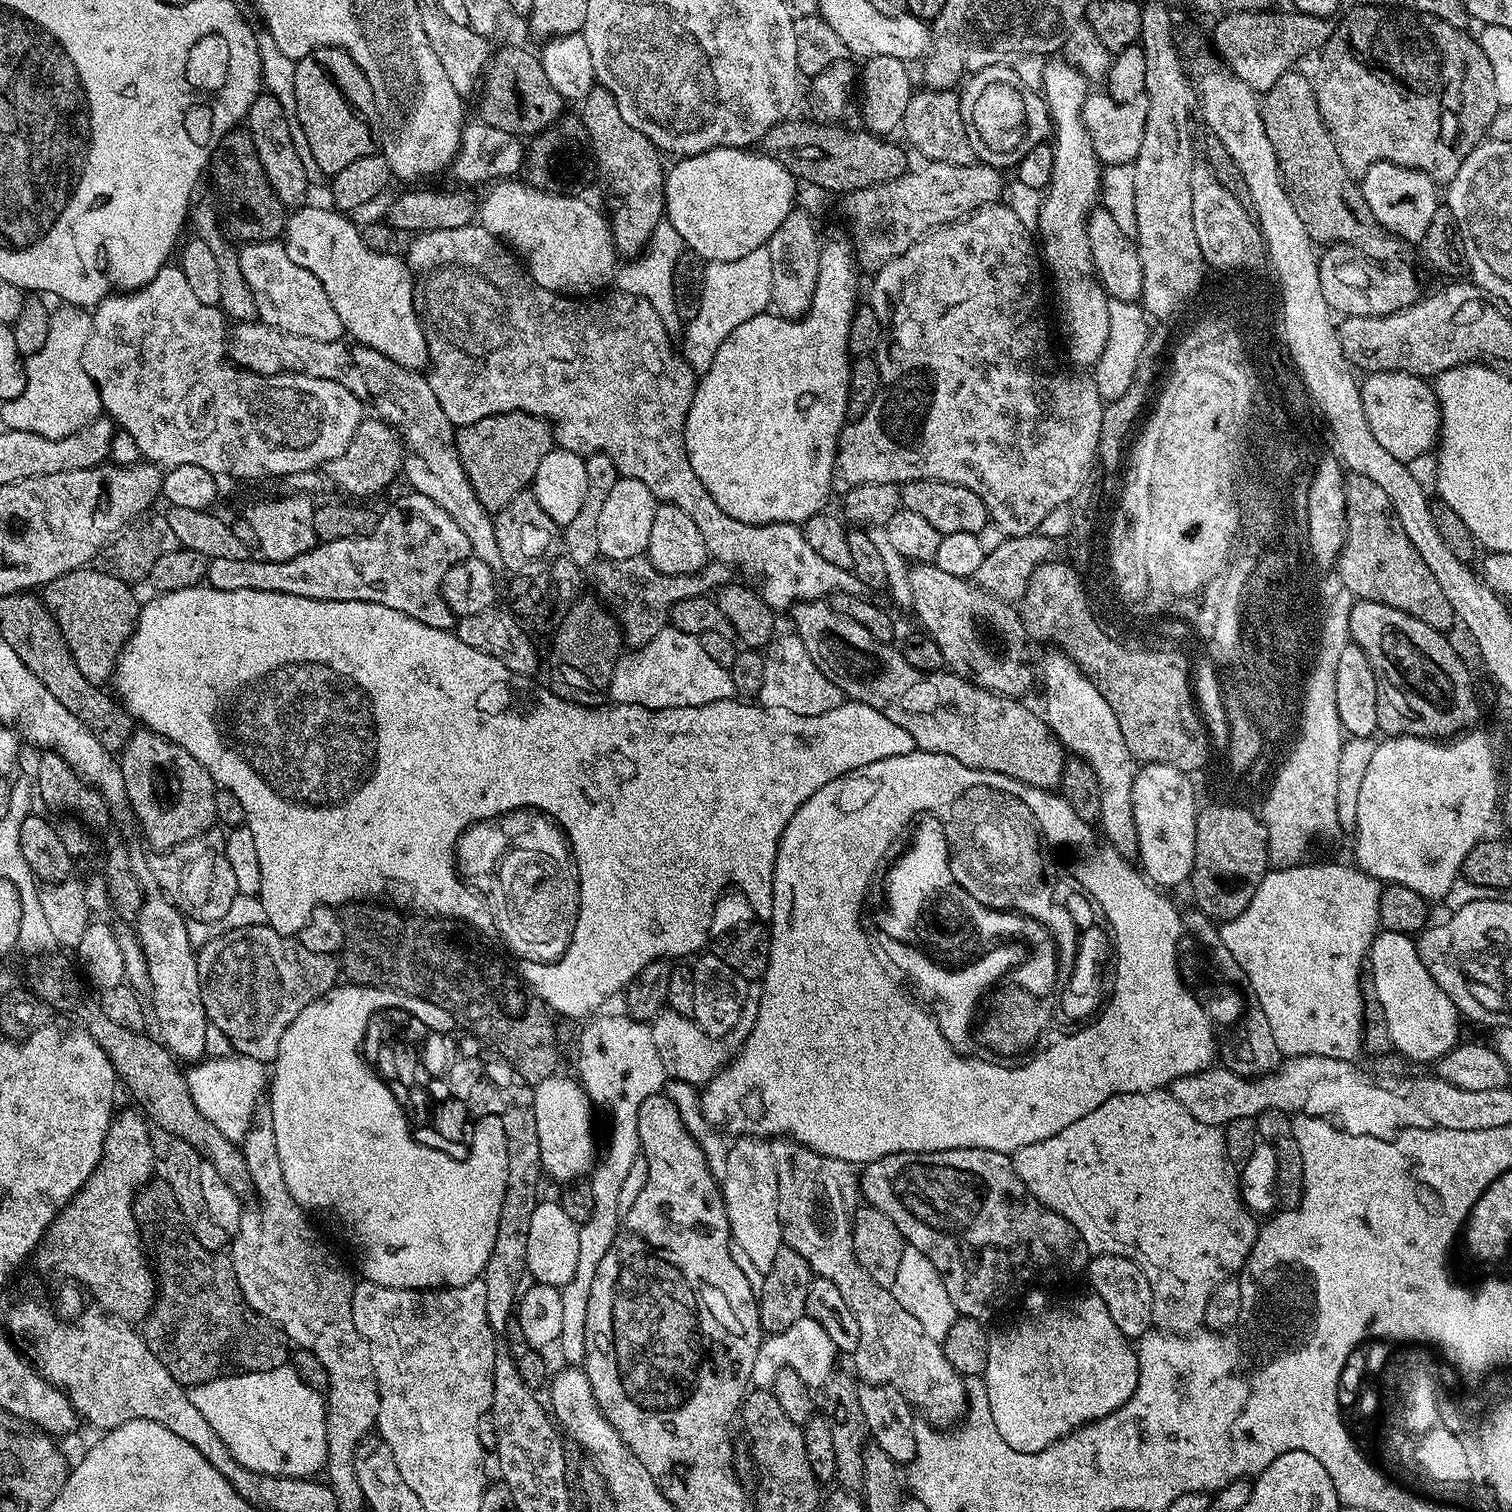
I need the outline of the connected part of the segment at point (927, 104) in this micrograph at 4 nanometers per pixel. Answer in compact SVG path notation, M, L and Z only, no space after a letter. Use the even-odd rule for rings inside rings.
M913 91L910 102L906 106L902 133L921 152L928 162L946 162L966 166L977 163L974 150L970 146L970 138L966 138L966 122L962 122L960 98L955 91L930 92Z

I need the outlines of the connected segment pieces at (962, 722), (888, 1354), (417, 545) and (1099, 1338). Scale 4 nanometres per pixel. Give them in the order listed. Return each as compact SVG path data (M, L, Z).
M805 600L791 609L794 634L802 638L802 646L810 650L810 656L820 670L843 690L848 700L857 700L874 706L878 714L886 714L890 722L902 726L906 734L916 743L921 752L941 752L950 758L958 758L967 768L977 768L981 774L997 772L1008 780L1017 780L1035 788L1056 790L1060 788L1060 779L1064 774L1066 749L1057 740L1055 733L1039 715L1036 716L1020 704L1019 699L1000 696L985 688L963 680L954 672L923 672L914 670L910 662L902 658L899 647L887 640L876 640L870 630L862 630L858 622L842 618L824 600Z
M776 1138L771 1141L774 1154L774 1171L778 1174L778 1222L784 1244L793 1248L806 1260L816 1276L826 1278L838 1286L846 1306L858 1322L858 1346L854 1353L856 1359L855 1375L865 1384L886 1384L902 1392L913 1409L929 1420L929 1425L948 1430L963 1419L968 1410L968 1388L965 1377L946 1362L946 1354L941 1341L930 1338L922 1330L914 1314L906 1314L894 1298L891 1288L883 1288L859 1265L852 1249L852 1217L858 1204L858 1172L845 1160L830 1158L810 1150L805 1144L798 1144L791 1138Z
M411 490L405 493L405 496L398 497L385 512L379 513L378 526L374 526L370 534L357 540L342 538L338 542L320 542L316 547L306 550L306 554L298 554L298 558L290 558L286 562L253 558L251 555L246 558L208 560L207 587L218 590L266 590L315 600L374 602L378 606L390 606L390 610L402 610L402 614L410 614L410 618L418 618L418 622L426 622L426 626L455 629L458 617L445 602L440 583L446 570L465 560L472 547L466 534L462 534L458 522L454 522L454 518L450 518L450 514L446 514L446 510L438 506L438 502L430 502L426 494Z
M1032 1290L1023 1297L1024 1313L1013 1328L993 1331L988 1338L988 1357L982 1373L992 1424L1006 1442L1019 1452L1041 1452L1055 1440L1076 1428L1091 1424L1118 1410L1134 1394L1138 1384L1138 1358L1129 1337L1114 1326L1106 1302L1085 1290L1065 1304L1052 1304L1044 1290Z

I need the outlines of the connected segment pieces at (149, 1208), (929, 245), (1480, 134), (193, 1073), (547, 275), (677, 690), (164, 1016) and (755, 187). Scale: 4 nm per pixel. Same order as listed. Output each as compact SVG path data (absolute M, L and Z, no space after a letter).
M153 1178L136 1194L132 1204L134 1218L142 1230L148 1230L156 1224L156 1233L152 1236L154 1252L154 1272L158 1277L158 1295L148 1313L143 1317L142 1335L146 1346L170 1370L176 1381L185 1386L205 1384L223 1376L241 1376L247 1372L265 1372L285 1367L290 1360L290 1344L280 1329L274 1327L265 1316L258 1314L246 1302L234 1274L234 1266L227 1255L206 1250L190 1234L174 1202L170 1186L162 1178Z
M1004 202L987 204L984 208L979 208L977 212L973 212L971 216L965 216L963 220L955 224L945 224L939 228L933 228L931 232L920 237L914 242L914 246L910 246L910 250L906 250L902 254L898 254L898 258L894 258L890 262L886 262L886 266L882 266L882 270L878 270L872 277L872 297L870 303L874 314L878 314L880 319L880 327L883 335L886 337L886 343L883 345L882 351L878 356L880 365L880 389L874 398L874 402L870 402L870 410L866 410L866 414L862 414L862 418L852 420L845 423L844 429L840 432L840 440L836 444L836 466L834 476L837 481L844 483L845 489L853 488L854 486L862 486L863 484L895 484L909 480L941 480L942 482L950 482L958 486L966 486L966 490L974 490L974 494L978 494L978 498L982 498L982 502L988 511L988 519L991 523L1002 526L1005 537L1009 536L1031 536L1037 531L1036 528L1055 508L1063 509L1068 502L1074 498L1076 492L1085 487L1084 479L1088 476L1088 471L1091 470L1092 464L1097 463L1098 457L1098 442L1100 441L1100 431L1102 430L1102 414L1104 413L1105 401L1101 399L1096 382L1093 377L1088 374L1081 374L1079 371L1067 372L1062 365L1056 361L1054 353L1048 349L1048 332L1044 329L1044 284L1046 288L1046 280L1040 277L1040 268L1042 272L1042 256L1038 251L1037 241L1034 239L1033 233L1028 231L1026 226L1008 205Z
M1361 3L1341 24L1337 23L1332 29L1332 37L1324 44L1320 60L1320 77L1315 77L1316 101L1320 117L1328 127L1328 132L1334 138L1338 154L1342 162L1353 174L1363 174L1370 166L1385 160L1391 164L1402 164L1407 168L1418 168L1427 172L1431 180L1447 182L1458 174L1462 162L1473 152L1476 145L1487 137L1490 122L1494 122L1494 114L1501 110L1498 90L1494 87L1494 70L1490 67L1490 58L1482 50L1479 39L1468 37L1469 33L1462 29L1440 21L1437 17L1427 16L1422 12L1393 10L1391 7L1376 7Z
M232 1054L227 1058L208 1058L189 1068L192 1069L186 1072L188 1089L202 1118L214 1122L214 1126L218 1126L218 1130L222 1130L222 1134L233 1142L243 1141L253 1127L252 1115L256 1112L256 1103L263 1092L265 1095L270 1080L265 1061Z
M505 178L493 183L487 189L484 200L478 204L478 223L490 235L504 241L513 253L522 261L528 273L546 290L557 294L575 294L579 288L589 288L593 294L600 288L611 285L618 271L618 249L612 240L612 226L609 217L600 212L592 204L587 204L576 194L545 192L542 188L534 188L527 182L516 178Z
M666 626L650 642L621 655L607 690L611 703L637 704L643 708L685 708L730 700L737 695L729 669L718 666L702 650L698 636Z
M141 848L131 849L132 869L144 889L144 904L136 915L134 931L140 940L142 954L146 954L146 970L150 974L150 1012L156 1015L156 1024L160 1027L158 1036L164 1047L177 1061L196 1062L205 1055L206 1034L210 1027L202 1002L198 952L192 943L189 921L160 891L149 857L144 857L145 849Z
M712 148L709 151L704 151L702 154L683 157L676 162L676 166L667 171L665 175L664 198L665 198L665 215L666 219L671 222L679 236L683 238L685 247L691 251L696 252L699 256L703 257L705 261L734 261L737 258L742 258L743 255L750 254L751 251L758 248L765 247L768 240L778 230L778 227L788 216L793 209L795 209L796 202L796 184L797 179L794 175L785 169L777 159L772 158L762 152L754 154L752 150L742 148Z

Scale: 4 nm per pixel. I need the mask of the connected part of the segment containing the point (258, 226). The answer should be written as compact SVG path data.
M237 126L225 134L212 155L210 176L211 172L212 184L220 195L222 224L233 241L241 245L267 244L283 233L286 223L285 206L278 202L278 194L274 194L270 186L266 170L262 170L258 150L254 150L254 138L248 133L247 127Z

